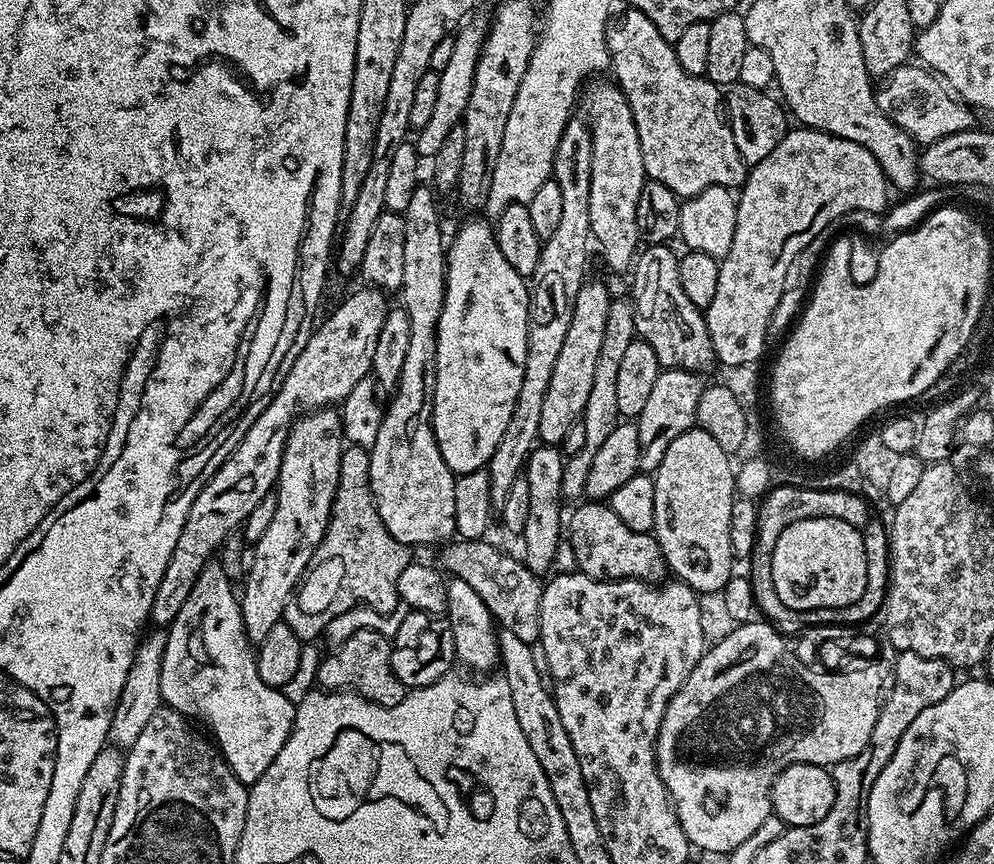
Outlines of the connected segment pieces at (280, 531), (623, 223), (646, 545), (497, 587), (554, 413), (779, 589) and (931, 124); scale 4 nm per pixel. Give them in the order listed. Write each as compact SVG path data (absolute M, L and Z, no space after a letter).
M332 406L301 415L288 429L280 479L274 492L277 509L270 526L251 549L250 563L242 580L244 593L241 591L238 596L244 629L253 645L259 646L267 632L283 621L288 601L326 534L345 447L340 414Z
M604 80L591 84L582 92L582 116L592 135L590 230L592 240L600 243L600 252L605 262L614 271L624 272L633 267L642 244L638 226L638 202L642 198L642 186L646 179L642 146L638 142L634 114L624 91L615 83L607 84Z
M584 502L580 506L572 516L572 552L576 555L574 564L579 571L595 580L660 582L665 579L664 555L652 532L630 530L607 503Z
M453 539L443 545L444 553L439 563L449 573L452 571L455 579L466 582L466 586L471 586L477 592L478 598L486 602L493 620L500 628L511 630L515 636L522 638L522 642L535 645L540 638L540 607L544 593L541 577L533 573L523 559L515 560L502 549L488 543L487 539Z
M585 279L578 290L574 310L570 318L570 330L566 330L566 342L550 377L550 387L542 405L538 421L539 443L541 445L563 445L570 426L581 423L586 410L586 398L590 398L590 386L594 386L594 366L598 366L598 354L602 351L602 338L606 331L606 314L610 310L613 297L608 296L608 288L600 280Z
M811 516L782 530L772 555L772 581L778 598L790 610L841 608L862 598L867 560L861 529L829 516Z
M909 62L894 69L889 76L883 77L882 86L875 89L878 106L916 141L917 145L927 146L946 138L950 134L966 132L977 127L977 113L963 100L950 94L943 80L935 72L916 62Z

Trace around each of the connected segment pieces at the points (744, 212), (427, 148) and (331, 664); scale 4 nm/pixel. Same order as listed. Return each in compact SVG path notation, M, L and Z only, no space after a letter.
M789 127L778 146L774 146L774 150L770 150L762 162L749 167L748 177L744 179L736 201L734 242L720 260L718 291L714 294L714 302L710 302L704 312L714 354L725 369L760 360L759 356L768 344L768 327L772 324L772 315L788 284L788 271L792 263L835 220L843 221L849 212L883 213L883 208L888 204L888 192L889 181L870 150L858 146L858 142L832 136L829 132L820 132L817 128Z
M468 22L463 25L455 33L453 50L450 62L440 74L438 82L438 99L434 105L434 114L430 118L430 122L426 122L426 126L418 129L414 136L416 152L422 158L431 158L441 149L443 139L446 138L452 127L459 125L464 118L464 111L470 100L470 92L472 79L475 76L475 66L481 54L481 48L484 45L486 33L485 25L472 24Z
M360 628L352 632L332 653L325 655L318 666L316 683L324 690L347 690L357 696L364 696L383 708L398 706L406 694L404 684L392 669L393 645L380 632L372 628Z

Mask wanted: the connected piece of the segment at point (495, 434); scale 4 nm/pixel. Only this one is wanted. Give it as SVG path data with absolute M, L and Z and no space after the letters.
M484 220L466 221L447 245L444 305L436 335L436 411L432 414L432 429L446 466L457 474L479 472L487 465L510 423L510 414L514 414L522 370L526 370L528 284L506 262L502 250L498 250L493 225Z

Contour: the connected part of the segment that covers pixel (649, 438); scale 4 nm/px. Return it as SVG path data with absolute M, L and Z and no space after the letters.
M666 368L658 374L658 382L654 386L642 409L642 414L635 421L640 443L640 472L655 473L656 468L666 455L670 442L678 438L678 434L687 432L696 424L698 398L702 398L706 384L699 372L687 372L681 368Z

